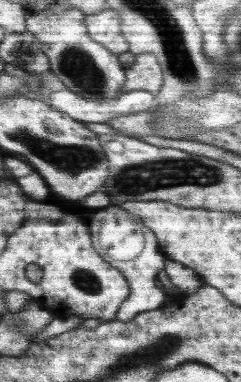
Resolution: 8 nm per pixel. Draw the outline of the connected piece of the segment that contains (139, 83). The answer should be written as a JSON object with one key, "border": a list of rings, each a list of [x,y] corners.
{"border":[[[150,53],[136,55],[135,64],[125,68],[128,80],[123,86],[123,93],[129,91],[149,91],[155,96],[162,90],[162,68],[157,57]]]}

